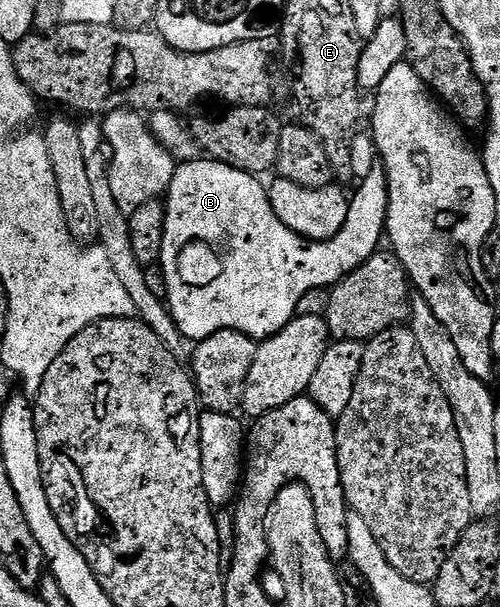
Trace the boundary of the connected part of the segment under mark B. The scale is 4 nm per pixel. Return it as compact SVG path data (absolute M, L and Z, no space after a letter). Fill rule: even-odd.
M206 156L199 157L192 162L183 162L174 171L170 189L164 195L166 223L164 224L164 244L160 265L166 277L165 301L168 303L170 315L174 317L174 322L178 326L179 332L182 333L183 339L201 340L212 336L218 330L235 330L255 340L271 338L273 334L284 329L299 313L298 305L305 300L306 294L312 293L313 290L324 289L323 291L325 291L327 288L334 287L345 274L351 274L353 270L360 268L360 264L364 264L364 260L379 253L381 246L378 245L384 242L386 213L388 212L388 180L385 176L371 176L365 179L364 184L359 185L362 187L350 198L350 211L344 220L344 228L340 228L340 232L336 232L336 236L332 236L327 242L307 241L296 232L292 232L292 228L285 226L280 220L280 216L276 216L276 212L272 208L269 189L258 182L261 181L255 175L232 168L223 162L215 162Z

